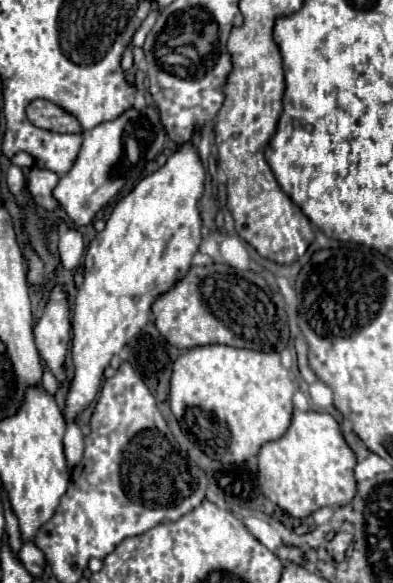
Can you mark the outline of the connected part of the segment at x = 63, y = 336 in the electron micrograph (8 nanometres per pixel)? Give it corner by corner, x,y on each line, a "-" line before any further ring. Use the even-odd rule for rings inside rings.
60,287
50,293
50,303
34,327
34,343
48,371
58,381
64,381
64,359
70,343
70,319
66,295

